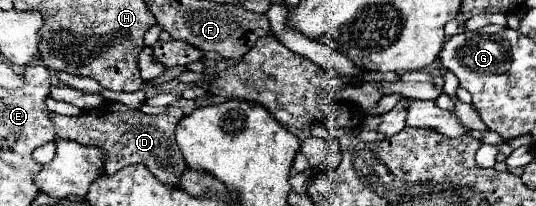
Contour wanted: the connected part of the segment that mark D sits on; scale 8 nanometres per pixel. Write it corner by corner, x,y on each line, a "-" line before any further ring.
105,101
101,107
83,111
79,117
53,115
57,137
71,139
81,145
95,145
105,149
105,175
113,175
129,163
145,165
161,183
179,187
179,175
185,169
183,155
175,143
175,125
183,117
179,107
169,107
161,115
145,115
139,109
129,109
121,103

